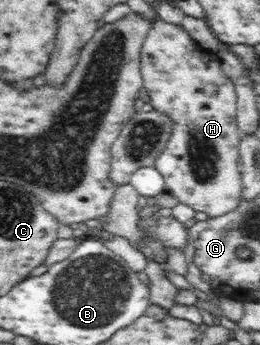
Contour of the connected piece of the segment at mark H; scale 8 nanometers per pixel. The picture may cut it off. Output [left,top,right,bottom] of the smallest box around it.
[140,19,243,218]

